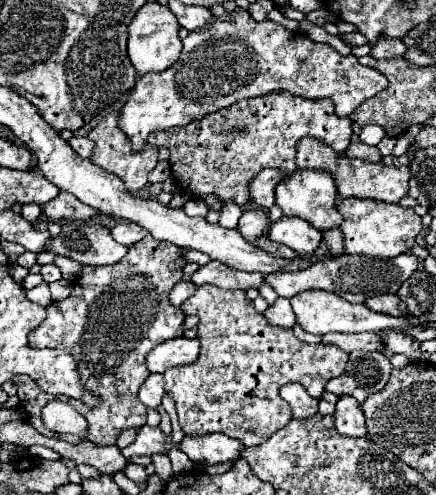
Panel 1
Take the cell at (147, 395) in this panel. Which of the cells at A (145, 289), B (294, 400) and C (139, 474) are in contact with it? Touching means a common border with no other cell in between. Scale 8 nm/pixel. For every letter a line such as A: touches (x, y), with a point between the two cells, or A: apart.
A: touches (137, 394)
B: apart
C: apart

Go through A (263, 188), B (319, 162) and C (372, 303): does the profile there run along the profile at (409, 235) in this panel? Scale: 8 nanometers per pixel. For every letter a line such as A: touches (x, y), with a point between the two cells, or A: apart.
A: apart
B: touches (368, 198)
C: apart

